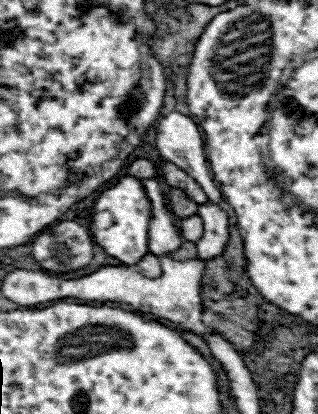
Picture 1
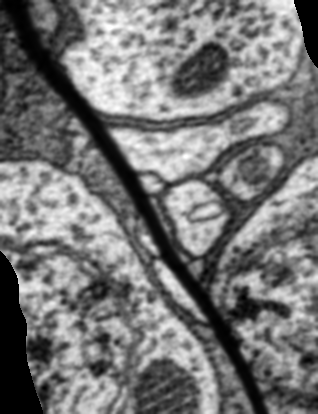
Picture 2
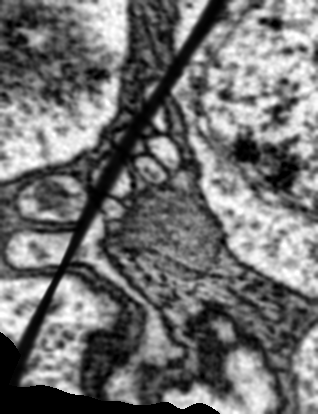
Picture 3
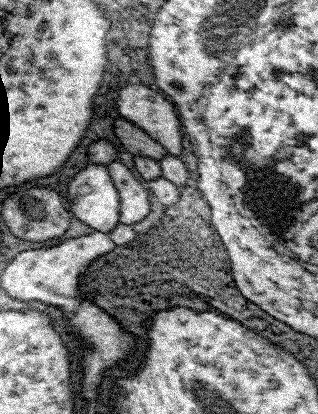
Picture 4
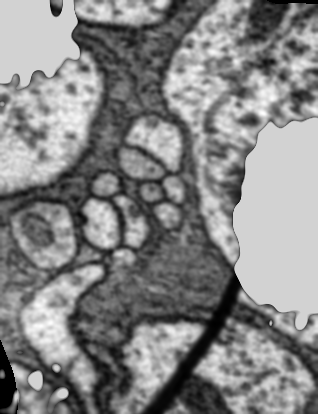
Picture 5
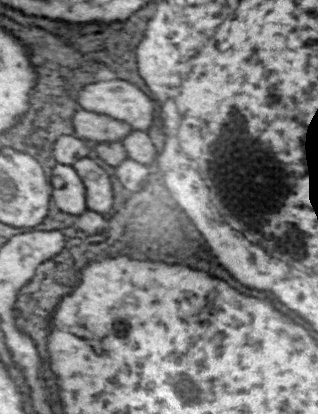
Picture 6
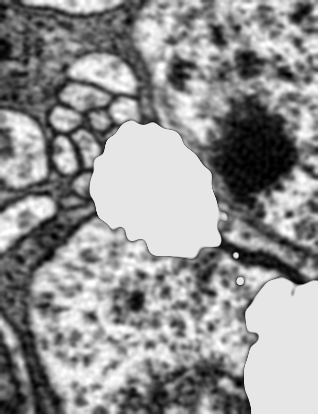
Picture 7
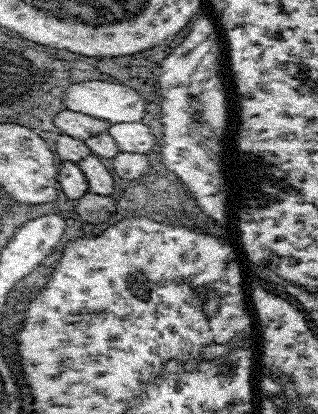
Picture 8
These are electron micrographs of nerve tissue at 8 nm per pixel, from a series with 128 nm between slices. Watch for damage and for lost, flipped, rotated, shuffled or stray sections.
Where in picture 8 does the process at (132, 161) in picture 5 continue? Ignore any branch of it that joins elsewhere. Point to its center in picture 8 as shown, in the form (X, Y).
(76, 125)

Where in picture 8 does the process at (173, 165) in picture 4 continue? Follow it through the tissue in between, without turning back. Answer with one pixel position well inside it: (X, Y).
(135, 138)

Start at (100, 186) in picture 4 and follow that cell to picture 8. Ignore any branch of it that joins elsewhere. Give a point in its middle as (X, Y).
(72, 179)

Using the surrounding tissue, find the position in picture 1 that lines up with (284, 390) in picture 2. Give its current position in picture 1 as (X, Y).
(80, 26)

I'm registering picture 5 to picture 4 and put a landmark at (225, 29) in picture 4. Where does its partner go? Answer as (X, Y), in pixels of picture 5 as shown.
(245, 56)

